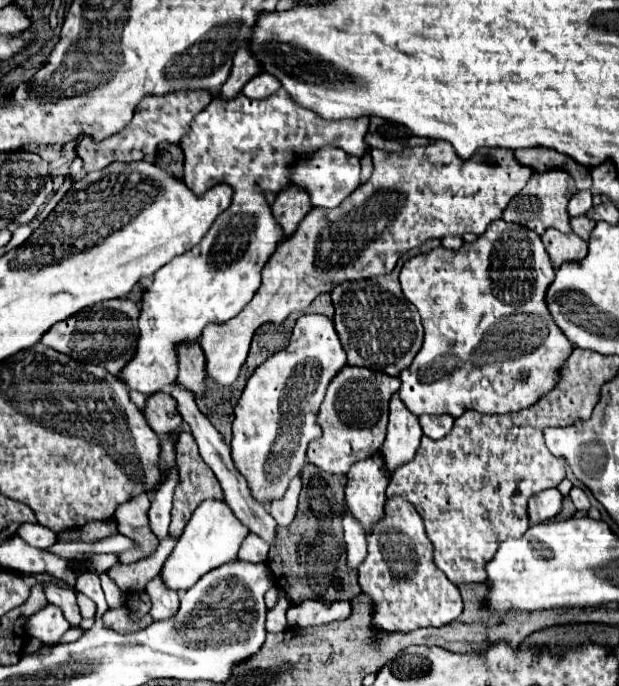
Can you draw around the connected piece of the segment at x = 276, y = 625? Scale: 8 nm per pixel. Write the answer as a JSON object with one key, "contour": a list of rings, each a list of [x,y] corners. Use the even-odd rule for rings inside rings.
{"contour":[[[280,590],[280,600],[276,608],[268,610],[268,618],[266,618],[268,632],[282,632],[282,628],[286,628],[286,608],[290,608],[290,604],[286,600],[286,594]]]}

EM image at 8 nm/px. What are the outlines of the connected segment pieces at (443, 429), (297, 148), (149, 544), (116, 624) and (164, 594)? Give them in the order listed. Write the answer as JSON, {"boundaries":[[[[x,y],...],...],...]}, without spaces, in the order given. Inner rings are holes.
{"boundaries":[[[[422,416],[420,418],[420,426],[424,430],[424,434],[432,440],[444,438],[450,430],[452,430],[452,418],[450,416]]],[[[278,88],[278,92],[274,92],[274,96],[268,96],[266,100],[250,100],[242,94],[232,100],[226,100],[220,92],[216,92],[212,102],[194,118],[194,124],[190,124],[190,130],[178,142],[184,152],[184,180],[198,196],[204,194],[208,188],[226,182],[234,188],[234,200],[232,206],[216,218],[198,248],[176,256],[174,260],[170,260],[170,264],[166,264],[166,268],[160,268],[154,274],[152,284],[144,292],[140,302],[140,340],[134,352],[134,360],[130,360],[126,368],[122,368],[122,382],[128,386],[128,390],[138,390],[144,396],[152,396],[154,392],[160,392],[172,382],[176,382],[178,348],[182,344],[198,344],[206,324],[228,322],[230,318],[238,316],[240,310],[252,300],[254,292],[260,286],[262,264],[266,264],[266,260],[272,256],[274,248],[282,240],[282,228],[276,224],[270,206],[264,198],[264,192],[280,192],[288,184],[290,164],[294,162],[296,154],[314,152],[324,142],[332,142],[358,158],[370,152],[368,144],[364,142],[364,136],[370,126],[370,116],[360,116],[356,120],[352,118],[324,122],[318,128],[316,122],[320,124],[320,118],[313,111],[294,102],[290,96],[286,96],[284,88]]],[[[140,494],[138,498],[126,504],[120,504],[120,508],[116,510],[114,520],[118,524],[118,532],[136,544],[136,548],[124,550],[122,554],[118,554],[118,560],[124,564],[142,560],[158,548],[158,538],[154,536],[148,522],[148,508],[150,508],[148,496]]],[[[124,604],[124,606],[120,606],[120,608],[112,608],[112,610],[108,610],[106,614],[104,614],[104,622],[106,622],[106,626],[110,626],[110,628],[114,628],[114,630],[118,630],[118,632],[136,632],[136,630],[140,630],[142,626],[146,626],[146,624],[150,624],[150,616],[146,614],[142,620],[130,620],[130,610],[128,610],[128,606]]],[[[158,576],[154,580],[150,580],[144,590],[150,592],[150,602],[152,602],[150,614],[154,620],[164,620],[178,612],[178,604],[180,604],[178,592],[170,592],[170,588],[160,586]]]]}

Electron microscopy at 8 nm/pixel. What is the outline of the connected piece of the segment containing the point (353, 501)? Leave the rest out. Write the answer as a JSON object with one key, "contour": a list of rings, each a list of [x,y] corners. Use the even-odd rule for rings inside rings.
{"contour":[[[376,452],[374,456],[360,460],[346,476],[346,504],[354,518],[364,526],[364,530],[370,530],[376,522],[382,520],[386,502],[384,492],[390,478],[382,468],[382,456]]]}

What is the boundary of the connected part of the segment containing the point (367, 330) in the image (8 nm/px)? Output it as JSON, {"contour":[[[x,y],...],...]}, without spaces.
{"contour":[[[400,260],[386,276],[346,282],[330,290],[332,304],[336,308],[334,328],[342,340],[342,348],[346,348],[350,366],[364,366],[388,376],[398,376],[420,352],[424,328],[414,304],[402,296],[398,282],[402,264],[404,260]]]}

